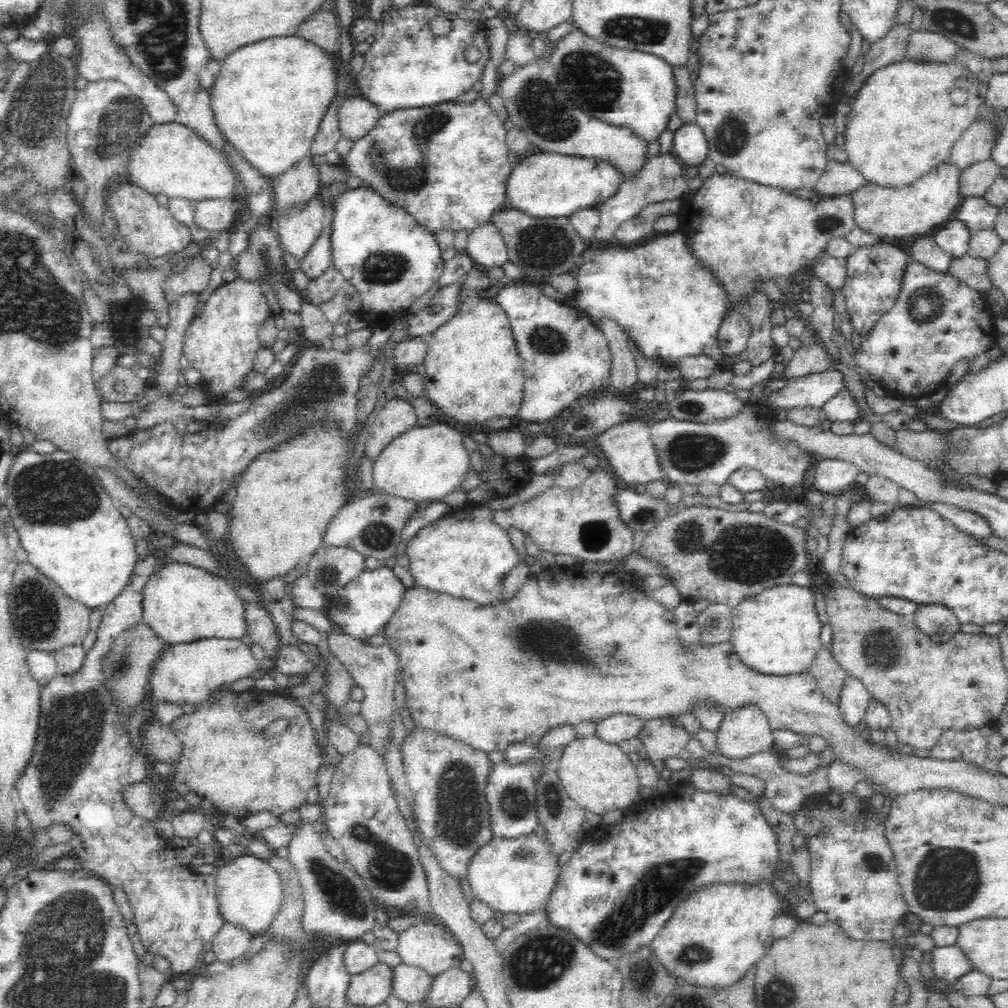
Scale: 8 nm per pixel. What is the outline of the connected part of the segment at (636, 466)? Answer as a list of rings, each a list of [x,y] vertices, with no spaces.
[[[644,418],[619,422],[592,440],[596,447],[602,450],[615,474],[626,484],[641,489],[652,482],[670,483],[669,475],[663,470],[658,460],[658,453],[656,453],[656,447],[650,436],[649,422]]]

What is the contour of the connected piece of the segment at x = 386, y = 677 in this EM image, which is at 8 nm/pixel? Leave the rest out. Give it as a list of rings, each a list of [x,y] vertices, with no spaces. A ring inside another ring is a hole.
[[[341,631],[332,632],[332,634],[323,633],[323,642],[327,644],[328,657],[338,657],[344,663],[344,667],[352,673],[356,686],[363,689],[365,698],[361,702],[360,717],[368,724],[369,745],[380,755],[384,754],[384,739],[392,732],[390,722],[392,722],[392,708],[394,706],[394,686],[400,679],[398,653],[392,649],[390,643],[372,647]]]

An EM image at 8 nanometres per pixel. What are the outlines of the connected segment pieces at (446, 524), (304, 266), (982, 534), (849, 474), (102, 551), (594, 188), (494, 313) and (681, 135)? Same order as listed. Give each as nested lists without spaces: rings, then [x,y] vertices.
[[[472,499],[452,508],[446,517],[422,528],[407,544],[409,570],[414,584],[449,596],[466,599],[478,605],[490,605],[498,600],[505,576],[520,563],[520,554],[508,532],[491,519],[492,511]]]
[[[324,220],[324,228],[319,232],[317,239],[311,244],[308,252],[299,260],[300,269],[308,278],[318,276],[329,268],[332,263],[331,232],[332,220]]]
[[[944,502],[927,505],[929,508],[934,508],[941,512],[946,519],[950,519],[959,530],[967,534],[982,539],[988,539],[994,535],[995,531],[991,528],[988,519],[982,513],[962,510],[958,506],[954,506],[954,504],[946,504]]]
[[[819,458],[813,469],[812,486],[814,486],[814,491],[834,496],[846,491],[852,482],[856,483],[856,478],[860,473],[859,468],[854,464],[831,458]]]
[[[22,448],[14,452],[13,460],[6,482],[8,492],[4,506],[20,535],[21,547],[26,550],[28,561],[42,574],[48,575],[73,600],[90,610],[104,609],[128,584],[138,552],[134,534],[114,506],[113,498],[105,490],[97,470],[58,449],[52,453],[37,453],[31,448]]]
[[[531,149],[520,156],[506,179],[506,206],[516,208],[536,218],[569,217],[570,214],[586,206],[598,206],[604,199],[610,198],[621,182],[613,166],[592,157],[565,155],[558,151],[540,151]]]
[[[484,295],[467,310],[456,312],[436,332],[427,337],[428,350],[424,360],[425,396],[452,422],[480,424],[492,416],[515,416],[524,390],[524,373],[510,319],[496,297]]]
[[[685,123],[674,132],[673,152],[685,166],[698,166],[708,158],[708,139],[702,128],[695,123]]]

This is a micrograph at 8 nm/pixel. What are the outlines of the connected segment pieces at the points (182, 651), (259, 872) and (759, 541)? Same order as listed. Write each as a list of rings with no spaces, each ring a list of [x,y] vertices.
[[[212,637],[168,645],[153,664],[149,678],[152,698],[178,706],[198,705],[206,702],[216,689],[251,677],[258,669],[250,645],[240,639]]]
[[[251,853],[234,858],[234,862],[214,871],[215,895],[224,922],[252,935],[261,936],[270,928],[283,902],[283,879],[268,861]]]
[[[695,506],[682,507],[677,514],[666,517],[647,532],[638,554],[667,570],[667,578],[689,602],[706,600],[721,603],[733,610],[743,601],[765,588],[793,583],[793,574],[813,569],[807,553],[807,534],[794,524],[778,522],[760,512],[733,510],[732,507]]]

